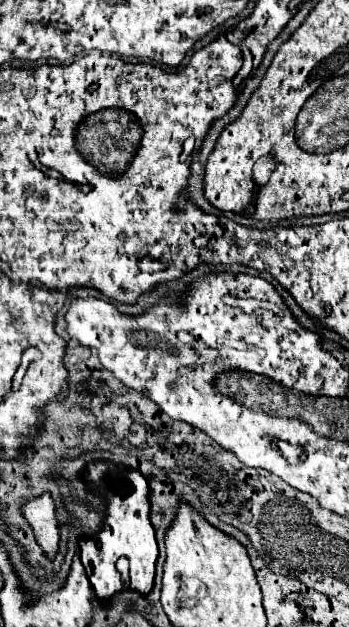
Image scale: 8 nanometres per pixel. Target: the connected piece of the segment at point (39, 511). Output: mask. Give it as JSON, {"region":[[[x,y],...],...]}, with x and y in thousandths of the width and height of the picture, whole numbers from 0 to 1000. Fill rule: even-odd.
{"region":[[[126,785],[120,791],[103,791],[57,807],[63,823],[92,839],[92,848],[103,855],[109,871],[120,874],[126,887],[138,893],[155,893],[155,887],[172,877],[172,842],[160,826],[160,801],[149,797],[143,785]],[[97,817],[97,820],[80,820]]]}

